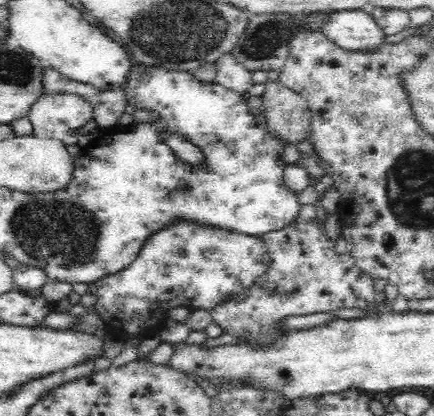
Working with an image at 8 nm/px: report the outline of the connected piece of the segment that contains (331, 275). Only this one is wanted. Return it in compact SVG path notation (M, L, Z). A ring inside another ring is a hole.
M318 218L302 221L301 225L292 226L264 233L260 238L266 244L269 257L269 266L266 273L258 277L252 287L240 291L210 311L214 324L218 325L221 333L230 333L247 337L246 345L266 345L280 335L276 332L276 323L279 319L290 316L308 316L311 314L324 314L334 310L364 309L374 303L379 296L375 292L374 280L368 276L362 277L362 272L354 267L354 260L346 253L340 254L324 232L324 224Z

